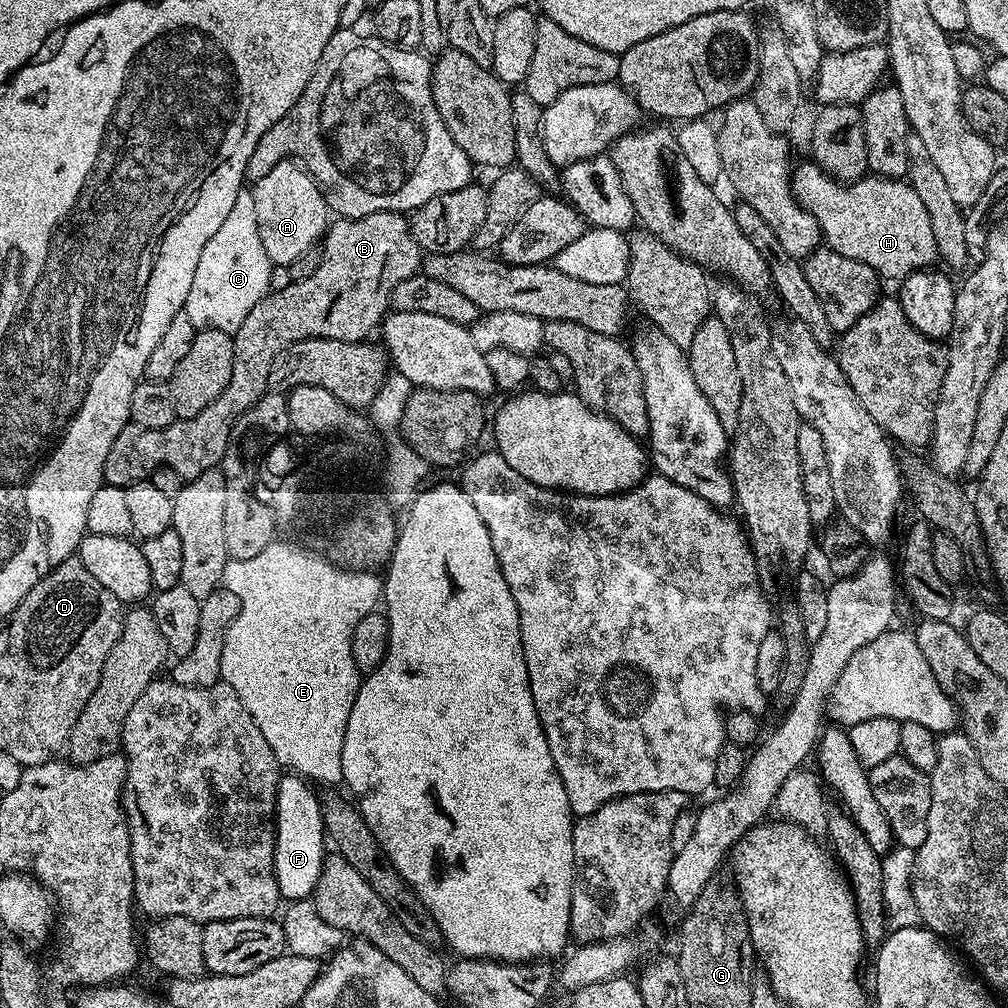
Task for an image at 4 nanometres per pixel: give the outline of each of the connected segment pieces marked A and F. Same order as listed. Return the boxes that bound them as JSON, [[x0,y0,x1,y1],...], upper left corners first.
[[251,158,330,266],[272,774,326,902]]

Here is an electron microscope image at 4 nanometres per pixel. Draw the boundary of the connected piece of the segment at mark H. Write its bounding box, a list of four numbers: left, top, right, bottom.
[791,163,937,282]

